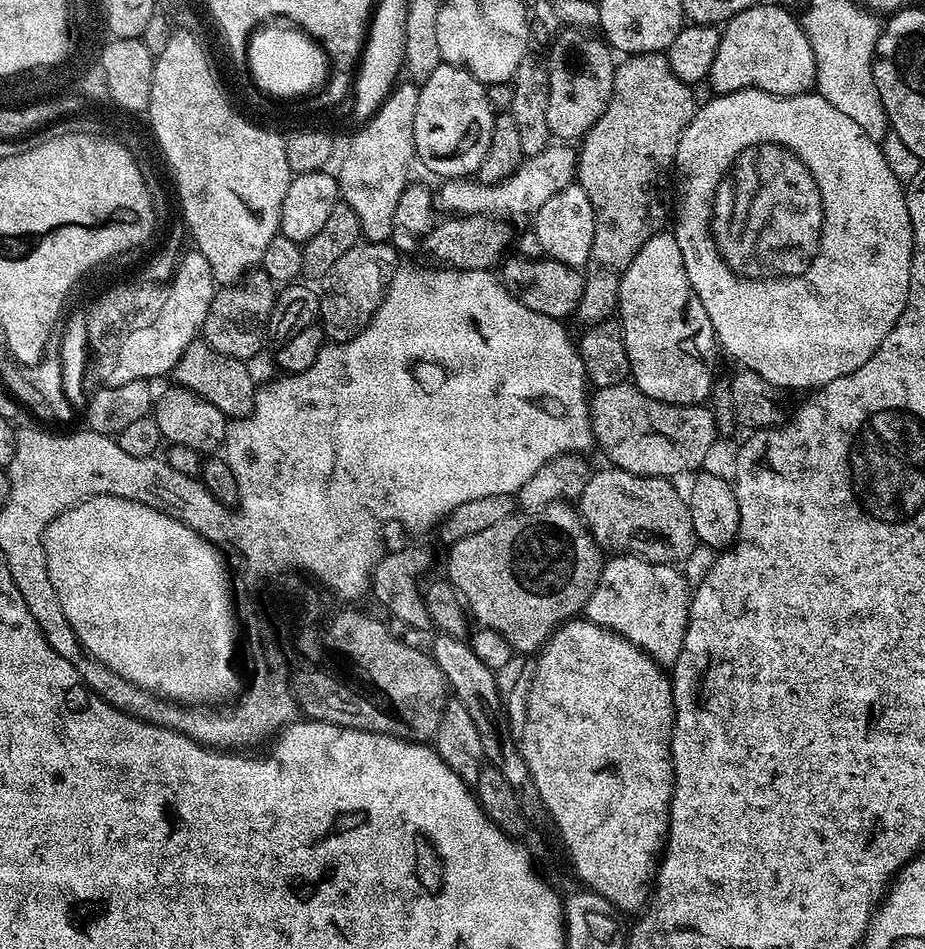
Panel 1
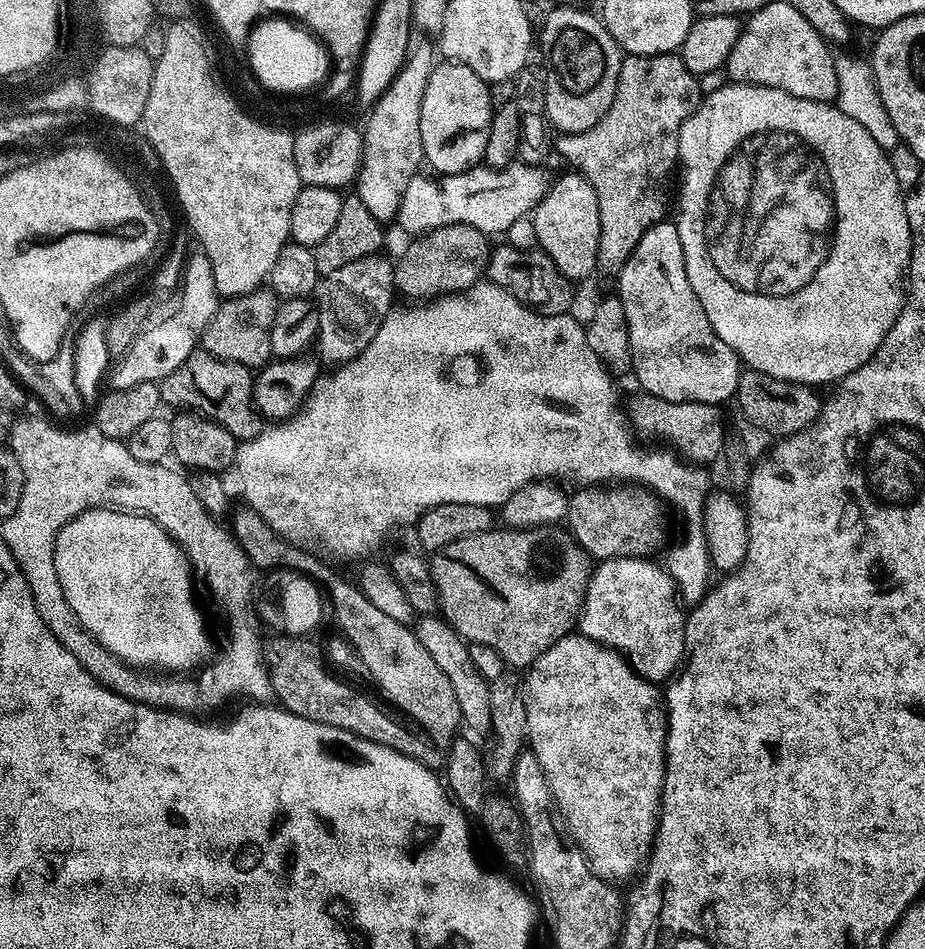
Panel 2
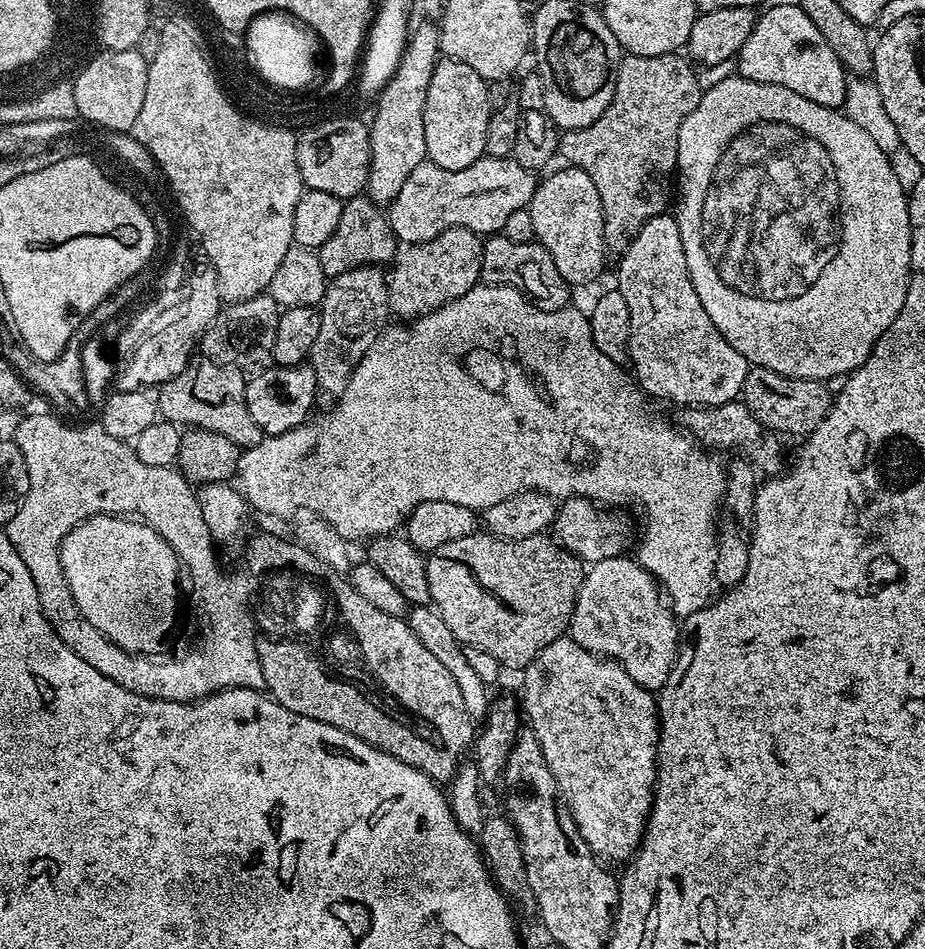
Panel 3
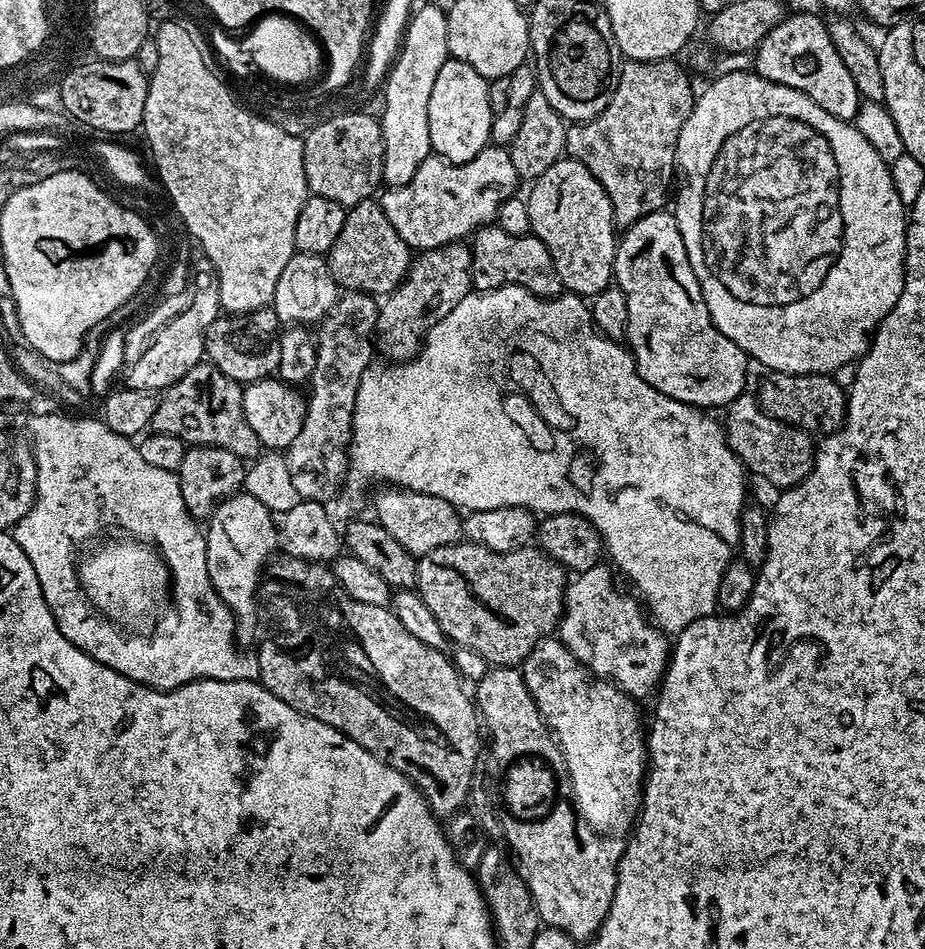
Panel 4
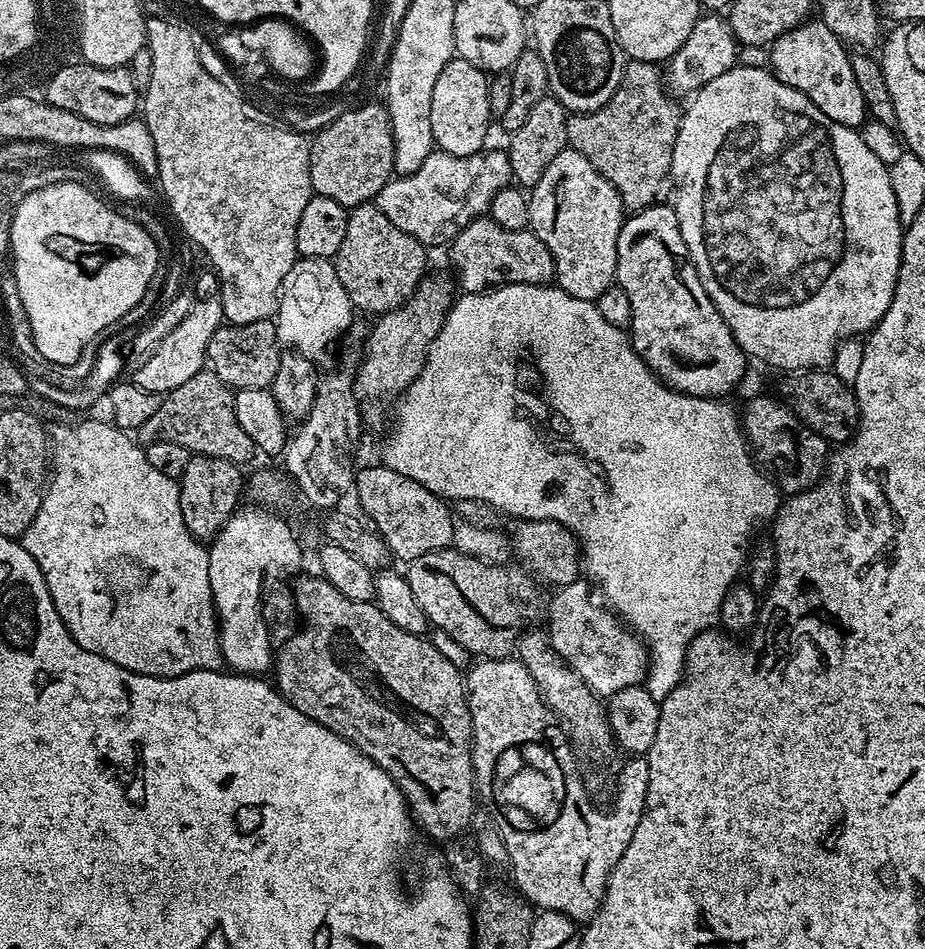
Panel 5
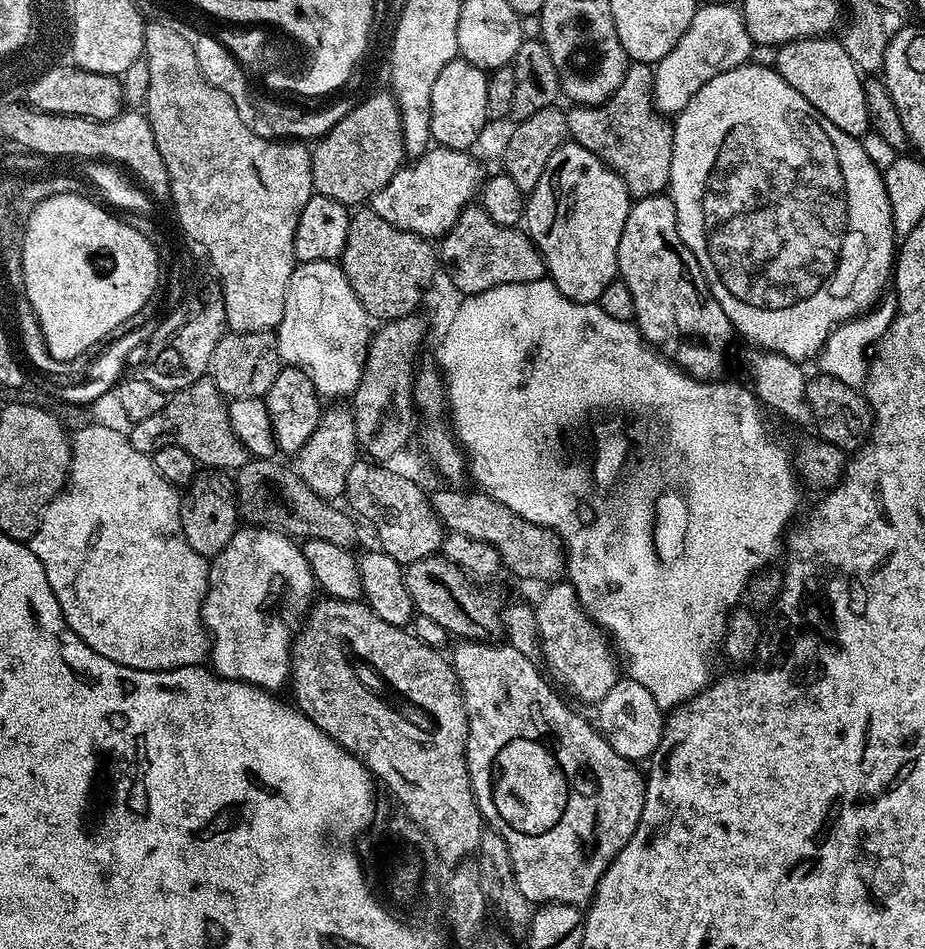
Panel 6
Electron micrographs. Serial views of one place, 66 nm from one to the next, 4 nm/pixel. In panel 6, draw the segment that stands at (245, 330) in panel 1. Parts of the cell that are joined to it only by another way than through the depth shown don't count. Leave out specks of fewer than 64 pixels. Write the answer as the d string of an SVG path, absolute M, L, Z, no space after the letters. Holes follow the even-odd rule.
M225 331L224 336L214 346L214 354L208 363L208 372L218 386L218 390L228 400L238 398L261 398L267 396L274 378L278 378L282 361L276 345L275 331L271 332L234 332Z

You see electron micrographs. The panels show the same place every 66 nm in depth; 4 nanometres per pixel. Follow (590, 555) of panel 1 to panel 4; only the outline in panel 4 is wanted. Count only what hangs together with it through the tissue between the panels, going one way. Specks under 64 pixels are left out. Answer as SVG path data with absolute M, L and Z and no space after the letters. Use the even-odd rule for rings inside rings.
M461 542L450 546L442 546L438 550L430 550L430 554L417 559L415 591L419 592L422 602L426 602L430 614L434 614L434 618L438 618L438 626L442 626L442 630L453 645L470 646L470 650L474 650L477 654L482 654L482 658L486 658L489 665L501 668L515 668L523 665L525 658L530 654L530 650L534 650L534 646L538 641L551 637L559 629L560 618L564 615L564 594L566 591L566 579L564 580L564 576L566 577L565 568L544 555L539 547L536 546L516 548L512 552L495 552L484 544Z

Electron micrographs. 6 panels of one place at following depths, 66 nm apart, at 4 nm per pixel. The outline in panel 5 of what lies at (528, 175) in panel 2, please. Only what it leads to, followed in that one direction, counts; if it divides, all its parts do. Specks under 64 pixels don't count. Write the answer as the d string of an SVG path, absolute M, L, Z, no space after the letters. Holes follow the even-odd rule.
M433 150L426 158L426 162L422 162L422 166L418 166L418 170L414 174L397 175L389 180L386 186L382 186L374 203L377 208L382 210L382 214L386 214L386 218L390 218L390 222L394 222L394 226L398 226L398 230L406 230L406 234L418 238L420 244L425 246L447 245L469 222L487 213L490 202L494 202L494 194L498 194L498 190L509 187L512 171L507 151L488 151L481 150L469 156L455 156Z

